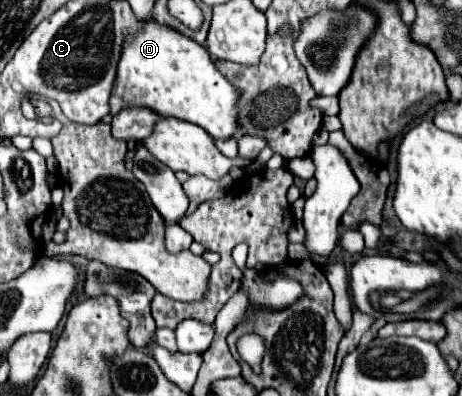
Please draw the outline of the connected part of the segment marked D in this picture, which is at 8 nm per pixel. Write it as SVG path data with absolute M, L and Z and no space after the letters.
M148 17L122 45L110 109L112 115L116 115L124 107L150 107L162 117L196 123L214 139L230 139L236 133L238 95L240 93L214 67L208 51L200 43Z

